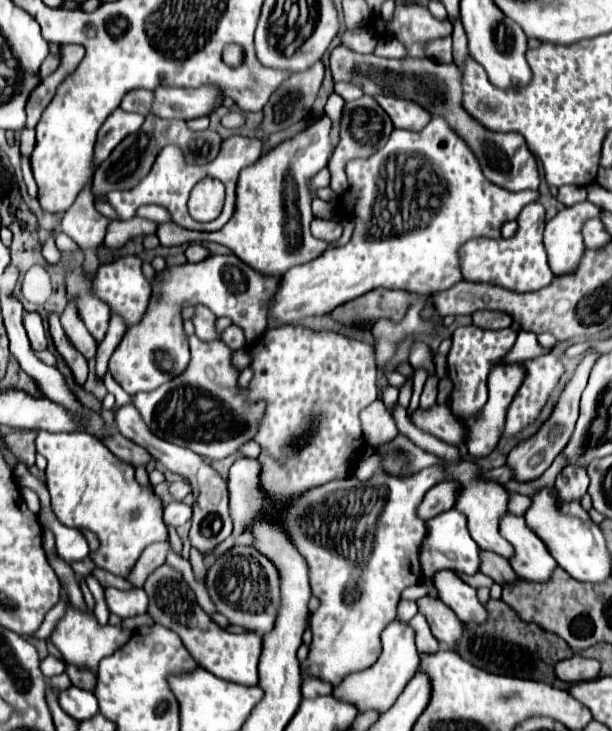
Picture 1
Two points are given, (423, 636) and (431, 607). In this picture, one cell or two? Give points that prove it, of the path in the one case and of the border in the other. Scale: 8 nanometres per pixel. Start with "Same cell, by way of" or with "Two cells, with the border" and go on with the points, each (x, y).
Two cells, with the border (418, 613), (425, 615), (425, 618), (429, 623), (431, 632), (433, 633), (433, 636), (435, 636), (435, 638), (440, 642), (441, 648)

